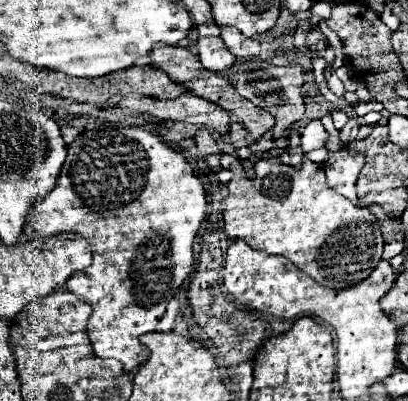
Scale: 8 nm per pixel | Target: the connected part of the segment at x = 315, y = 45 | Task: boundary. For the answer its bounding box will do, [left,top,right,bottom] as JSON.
[305,31,328,55]

